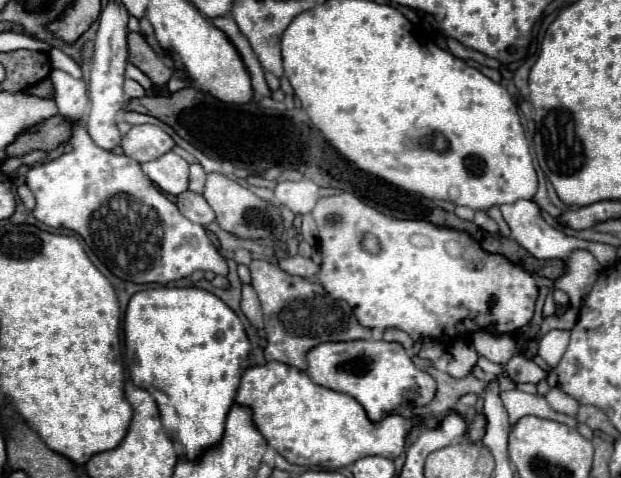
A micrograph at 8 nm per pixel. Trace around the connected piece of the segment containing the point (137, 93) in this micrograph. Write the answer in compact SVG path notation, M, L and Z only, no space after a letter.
M125 80L125 86L123 86L123 90L125 90L125 94L129 96L129 98L141 98L143 94L145 94L145 88L139 84L139 82L135 82L135 80Z

